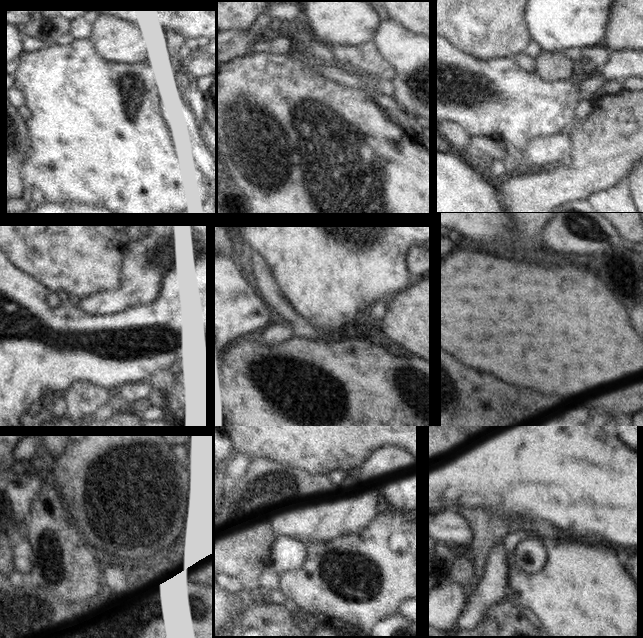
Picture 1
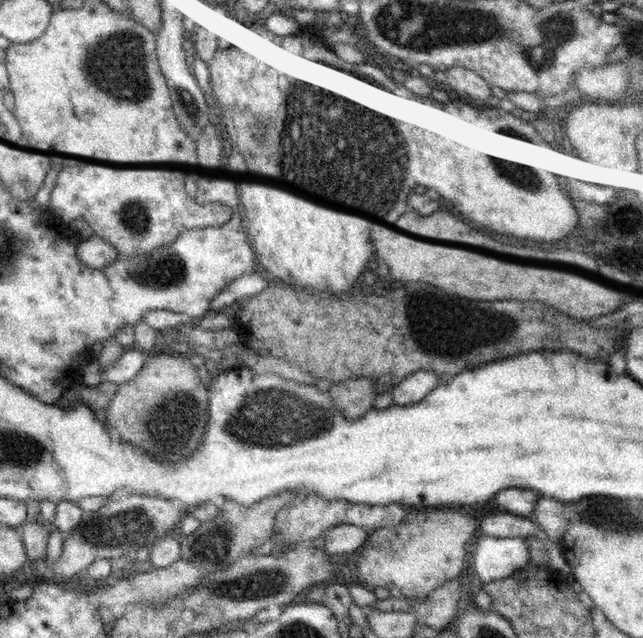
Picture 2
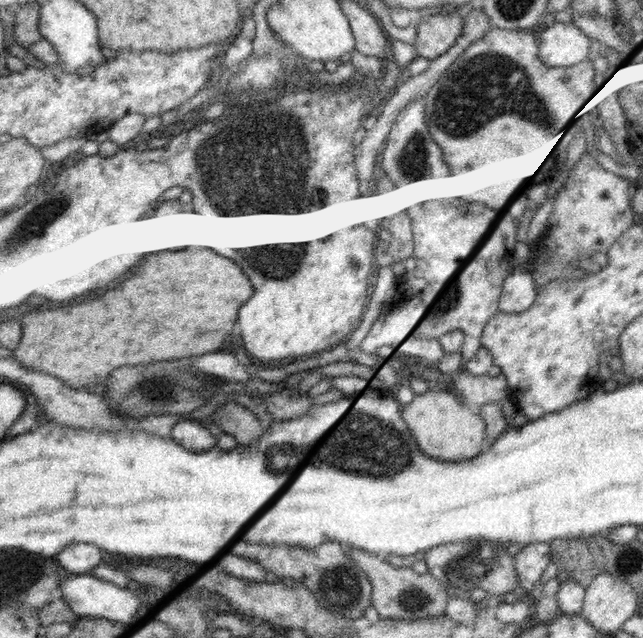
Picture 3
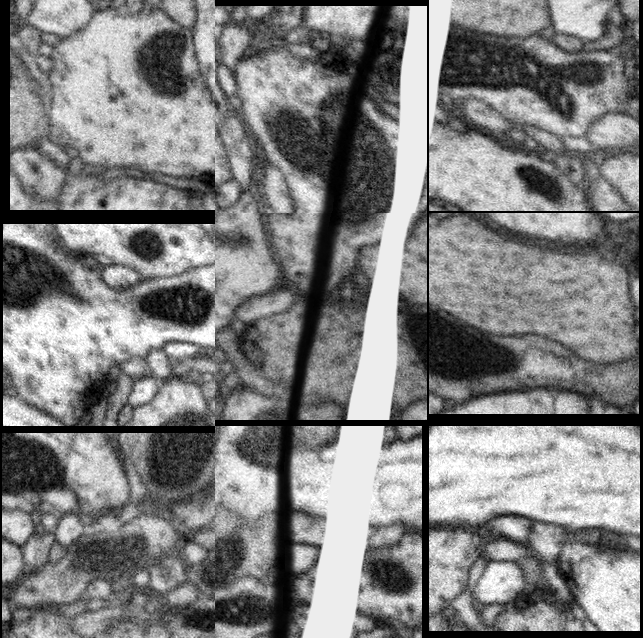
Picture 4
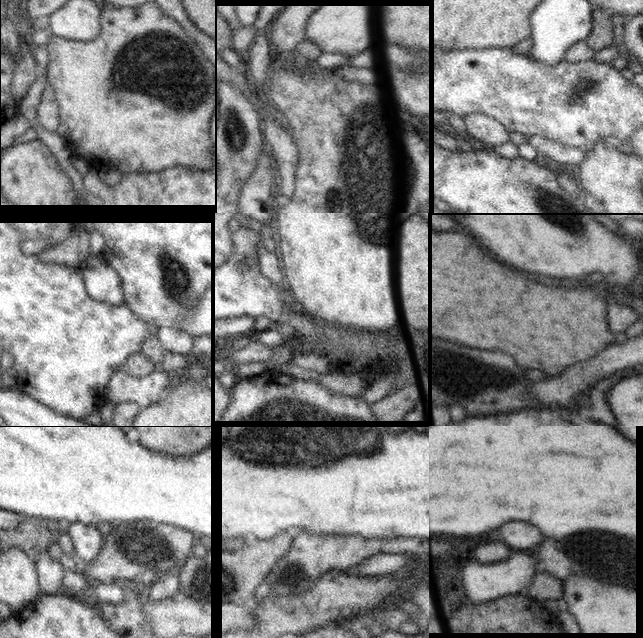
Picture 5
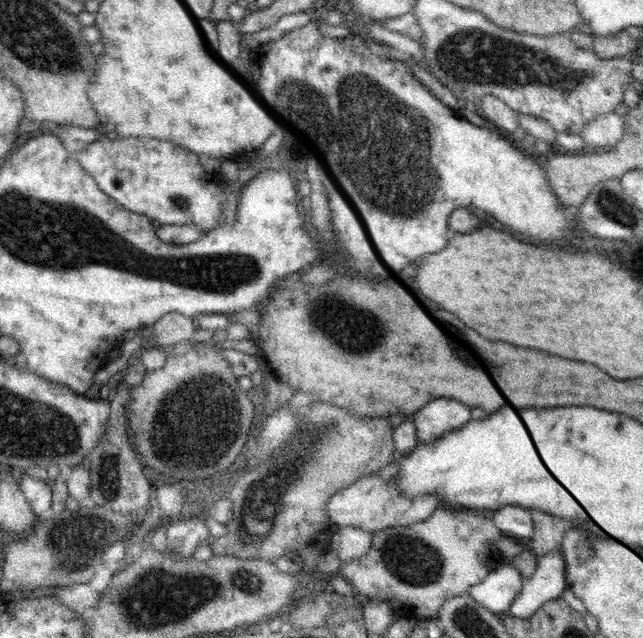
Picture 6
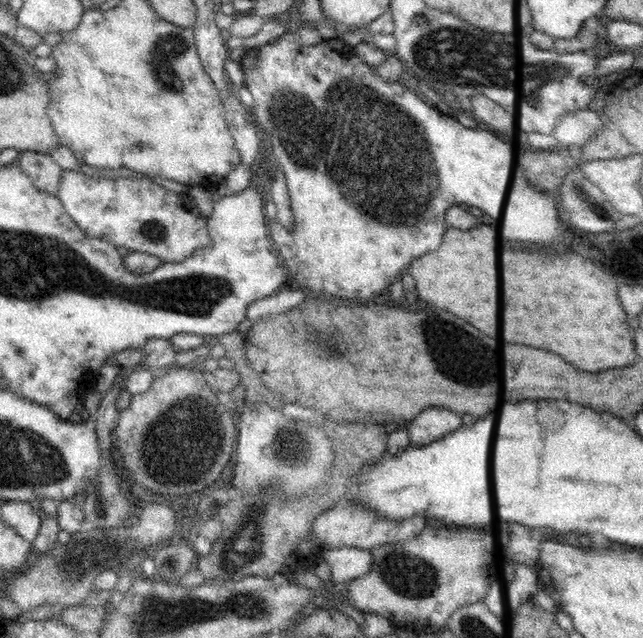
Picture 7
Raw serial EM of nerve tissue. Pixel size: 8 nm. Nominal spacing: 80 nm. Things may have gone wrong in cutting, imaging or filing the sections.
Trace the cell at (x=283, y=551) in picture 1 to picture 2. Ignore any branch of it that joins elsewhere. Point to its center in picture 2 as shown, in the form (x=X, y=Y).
(x=341, y=539)

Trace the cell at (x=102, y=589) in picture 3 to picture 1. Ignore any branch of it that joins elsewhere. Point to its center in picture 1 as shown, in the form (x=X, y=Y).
(x=440, y=609)

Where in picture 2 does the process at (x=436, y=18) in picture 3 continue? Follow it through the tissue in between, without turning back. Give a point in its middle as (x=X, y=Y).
(x=143, y=0)

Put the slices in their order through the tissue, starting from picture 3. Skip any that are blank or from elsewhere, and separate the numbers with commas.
3, 5, 2, 4, 7, 6, 1

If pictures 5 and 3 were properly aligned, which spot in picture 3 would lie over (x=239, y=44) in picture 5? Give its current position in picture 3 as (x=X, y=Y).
(x=410, y=51)

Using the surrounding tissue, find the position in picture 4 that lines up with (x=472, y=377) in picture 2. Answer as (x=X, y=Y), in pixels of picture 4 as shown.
(x=478, y=405)

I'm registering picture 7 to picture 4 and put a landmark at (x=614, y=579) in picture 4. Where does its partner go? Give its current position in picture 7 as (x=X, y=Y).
(x=602, y=587)

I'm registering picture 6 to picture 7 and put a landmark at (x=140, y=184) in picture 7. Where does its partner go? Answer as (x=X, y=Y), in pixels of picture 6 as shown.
(x=172, y=157)

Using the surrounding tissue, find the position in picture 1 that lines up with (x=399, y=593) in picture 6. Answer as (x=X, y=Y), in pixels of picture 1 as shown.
(x=341, y=611)

